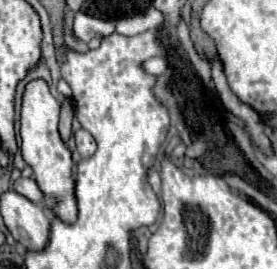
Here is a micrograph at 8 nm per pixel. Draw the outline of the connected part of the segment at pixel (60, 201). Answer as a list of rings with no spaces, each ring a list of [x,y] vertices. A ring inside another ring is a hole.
[[[34,79],[26,83],[22,95],[22,111],[20,111],[20,153],[22,159],[34,169],[34,177],[38,187],[44,191],[44,203],[48,211],[56,211],[60,219],[76,219],[76,199],[72,199],[72,155],[64,141],[58,135],[58,99],[50,93],[50,87],[44,79]]]

